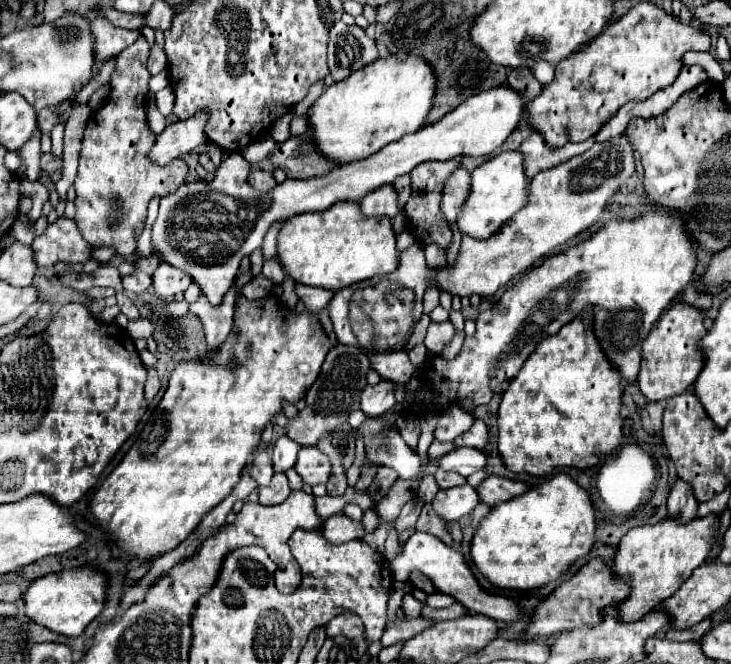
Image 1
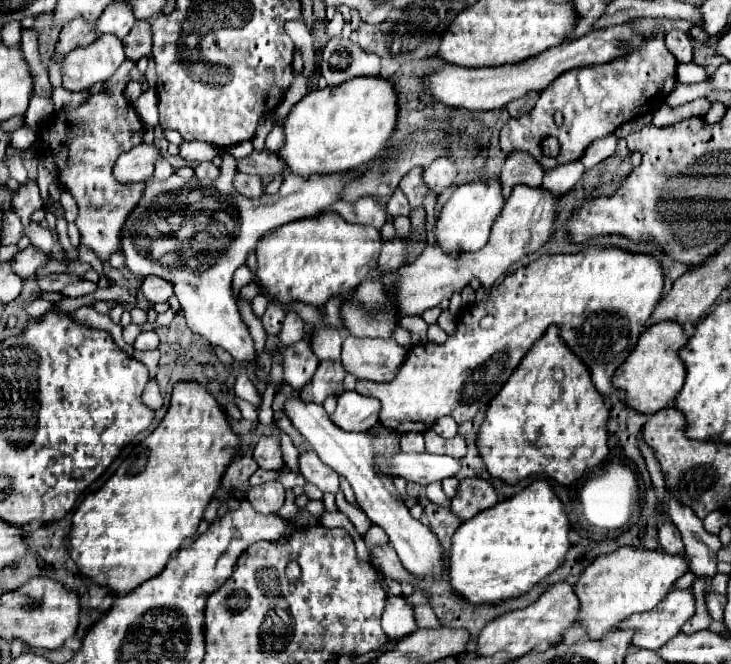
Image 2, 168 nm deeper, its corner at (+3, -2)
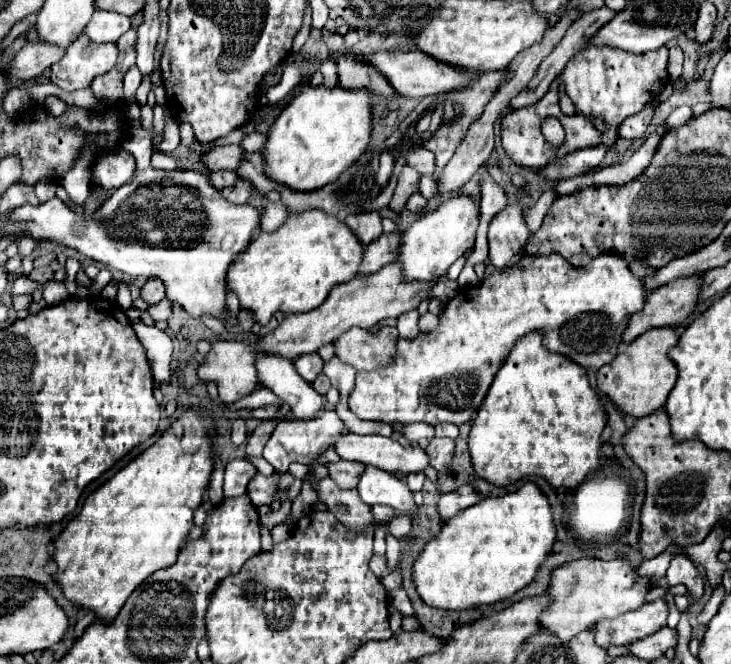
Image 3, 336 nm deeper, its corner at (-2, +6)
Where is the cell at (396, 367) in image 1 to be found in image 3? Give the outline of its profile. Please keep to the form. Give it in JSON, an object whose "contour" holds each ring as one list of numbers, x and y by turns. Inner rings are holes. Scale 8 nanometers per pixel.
{"contour":[[351,328,343,332,335,342,335,356,351,364,355,370,375,370,391,364,395,356,397,328,383,328,379,334,371,334,363,328]]}

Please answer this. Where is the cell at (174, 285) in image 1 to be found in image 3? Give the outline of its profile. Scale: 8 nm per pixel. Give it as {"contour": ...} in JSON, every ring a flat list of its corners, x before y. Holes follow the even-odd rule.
{"contour":[[151,278,145,282,145,286,141,288,141,298,151,306,151,304,157,304,165,298,165,286,161,280,157,278]]}

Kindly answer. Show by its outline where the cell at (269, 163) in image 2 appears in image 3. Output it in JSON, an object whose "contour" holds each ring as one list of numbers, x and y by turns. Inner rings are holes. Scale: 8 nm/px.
{"contour":[[237,144,215,146,211,152,201,154,201,162,207,166,209,172,219,172,219,170,237,170,241,158,243,158,243,148,237,146]]}

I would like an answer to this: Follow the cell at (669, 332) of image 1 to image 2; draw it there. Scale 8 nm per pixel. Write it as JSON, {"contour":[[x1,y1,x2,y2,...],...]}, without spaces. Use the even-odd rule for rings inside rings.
{"contour":[[658,322,642,332,634,352,616,370,616,376,612,376,614,386,628,392,626,402,630,408,634,408,640,414,654,414,674,402,686,378,686,366,678,356,678,350,686,342,688,336,678,322]]}

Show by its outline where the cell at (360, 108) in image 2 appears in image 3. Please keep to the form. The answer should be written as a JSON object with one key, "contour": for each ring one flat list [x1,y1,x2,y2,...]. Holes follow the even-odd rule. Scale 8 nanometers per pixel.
{"contour":[[303,86,301,92,281,110,275,122,269,126,267,142,261,150,263,156,263,174,275,184,283,184,285,188,293,188,297,192,311,192,315,188,323,188,329,182,335,182,339,174,349,168,367,148,371,138,371,110,369,110,369,92,365,90,343,90,333,88,327,90,323,86]]}

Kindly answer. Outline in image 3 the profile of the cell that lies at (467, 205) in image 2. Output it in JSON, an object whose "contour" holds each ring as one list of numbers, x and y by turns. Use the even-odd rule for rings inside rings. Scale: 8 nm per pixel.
{"contour":[[453,196,439,204,433,212,427,212,417,222,401,232,401,244,397,262,401,264,401,276,405,282,437,280,447,274,447,268,463,256,475,244,475,232,479,226,479,210,471,196]]}

